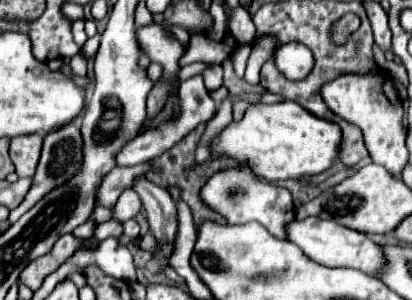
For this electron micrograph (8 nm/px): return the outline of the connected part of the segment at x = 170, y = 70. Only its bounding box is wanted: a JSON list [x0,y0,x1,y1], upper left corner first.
[137,23,183,133]

